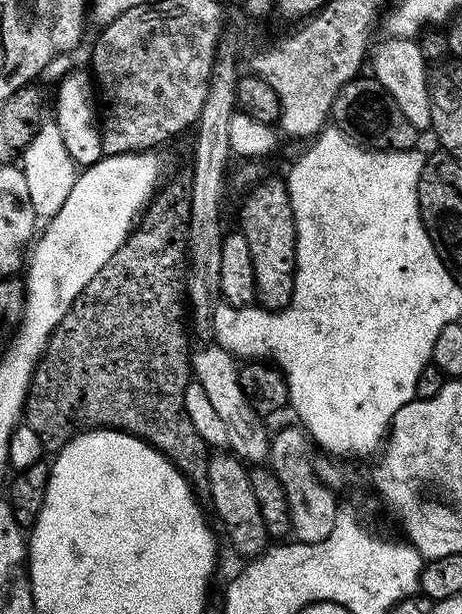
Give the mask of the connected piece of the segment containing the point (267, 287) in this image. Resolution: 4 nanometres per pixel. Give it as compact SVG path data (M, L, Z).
M283 179L263 180L247 189L248 197L240 208L238 230L250 245L250 259L254 262L255 303L267 312L280 312L294 294L296 223L287 183Z

